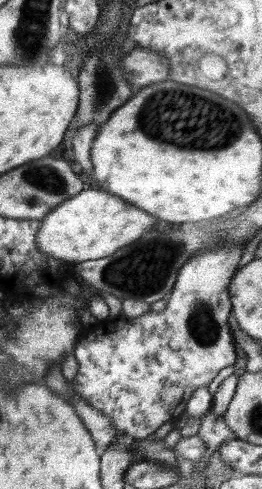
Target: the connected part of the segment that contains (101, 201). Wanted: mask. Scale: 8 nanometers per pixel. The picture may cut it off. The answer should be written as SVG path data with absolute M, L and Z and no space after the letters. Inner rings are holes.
M92 185L48 211L36 231L36 246L40 252L61 262L84 262L112 255L114 251L138 240L142 232L154 229L156 218L124 202L120 197Z

